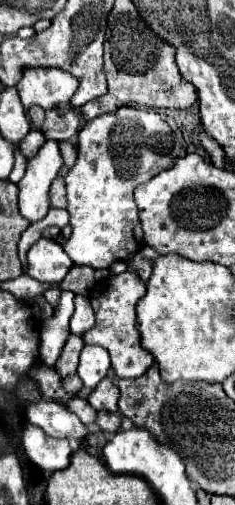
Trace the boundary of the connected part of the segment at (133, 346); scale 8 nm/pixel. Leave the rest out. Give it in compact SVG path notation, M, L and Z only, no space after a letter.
M126 270L122 274L100 280L94 286L94 290L90 292L90 302L96 312L96 324L92 330L84 332L82 340L84 340L84 344L98 344L108 350L108 354L112 358L112 368L118 378L138 378L154 362L152 356L140 348L140 336L134 328L134 320L136 320L134 306L144 294L146 294L146 284L132 270Z

